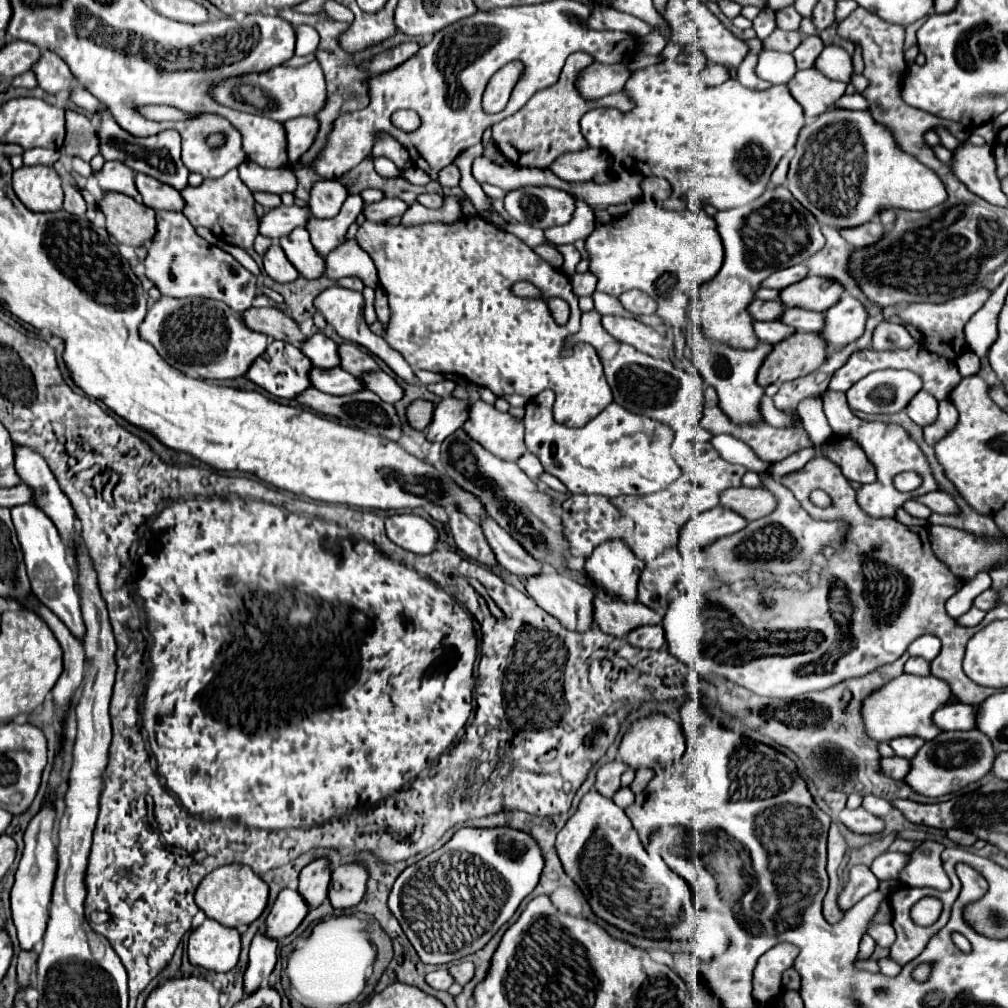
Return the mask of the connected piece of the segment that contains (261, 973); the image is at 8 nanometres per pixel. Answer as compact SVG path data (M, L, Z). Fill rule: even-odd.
M260 929L250 945L250 963L248 969L244 973L244 989L248 993L256 991L256 987L260 987L260 983L264 983L268 979L268 975L272 973L278 955L278 939L272 939L264 933L264 929Z

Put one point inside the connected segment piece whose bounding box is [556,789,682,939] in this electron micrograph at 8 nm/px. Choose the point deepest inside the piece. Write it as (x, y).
(599, 848)

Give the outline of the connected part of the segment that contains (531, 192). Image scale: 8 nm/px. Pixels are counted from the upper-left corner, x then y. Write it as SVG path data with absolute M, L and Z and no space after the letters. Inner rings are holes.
M522 187L514 189L504 199L506 211L520 223L540 229L564 225L574 215L574 197L554 187Z

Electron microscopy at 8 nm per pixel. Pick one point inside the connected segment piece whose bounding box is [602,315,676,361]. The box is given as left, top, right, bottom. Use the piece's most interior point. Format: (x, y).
(645, 339)

